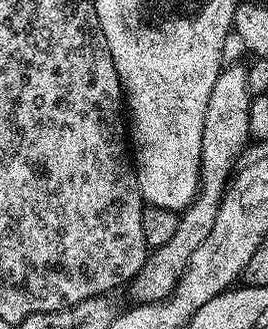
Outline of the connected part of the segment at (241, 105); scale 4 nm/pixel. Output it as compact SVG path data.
M247 66L228 67L221 70L218 81L214 81L214 89L210 89L210 101L206 105L206 117L202 125L202 157L200 158L200 190L196 193L196 200L189 205L185 211L179 212L180 220L178 229L174 232L174 237L166 241L166 245L155 248L145 259L142 269L132 278L130 290L132 290L133 300L136 303L157 303L160 299L165 299L172 295L172 291L178 285L186 265L190 261L194 249L206 241L206 236L210 234L210 229L214 229L214 217L218 217L220 203L224 200L225 190L237 170L236 158L244 151L244 145L250 141L248 130L250 129L250 105L252 104L252 94L246 85Z

